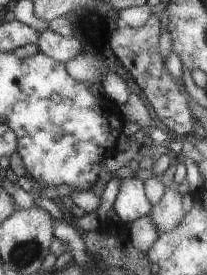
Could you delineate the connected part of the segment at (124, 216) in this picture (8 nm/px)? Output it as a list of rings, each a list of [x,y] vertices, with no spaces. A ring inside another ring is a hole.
[[[123,178],[120,182],[123,186],[120,186],[120,190],[118,190],[118,196],[116,196],[116,202],[114,202],[114,206],[112,206],[114,212],[118,214],[118,217],[124,224],[129,222],[134,222],[136,218],[142,218],[142,216],[146,216],[146,214],[150,215],[153,204],[151,203],[151,199],[148,198],[148,195],[145,191],[145,182],[140,181],[140,179],[132,179],[132,178]]]

